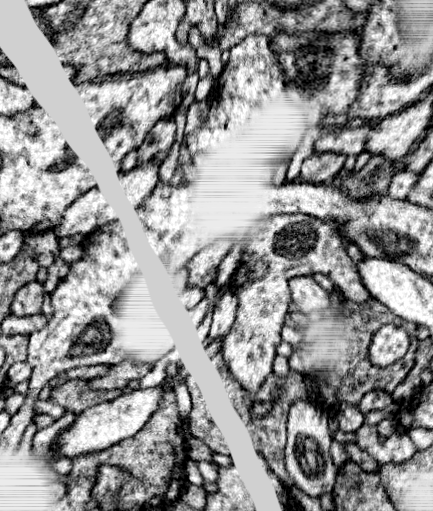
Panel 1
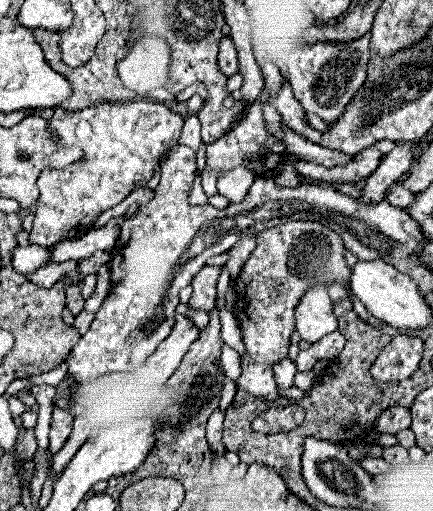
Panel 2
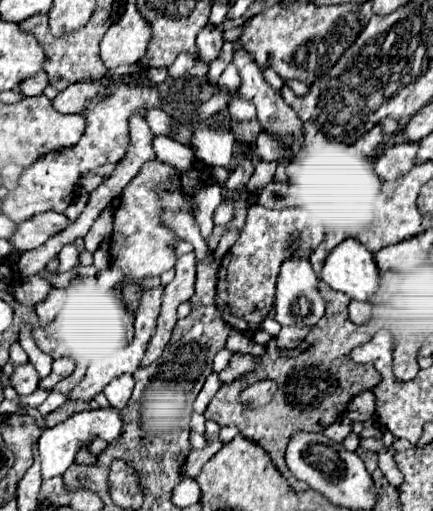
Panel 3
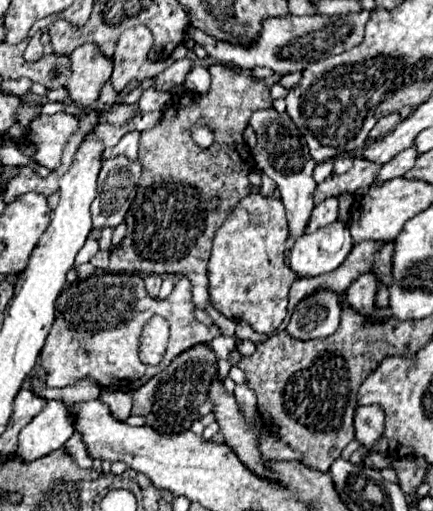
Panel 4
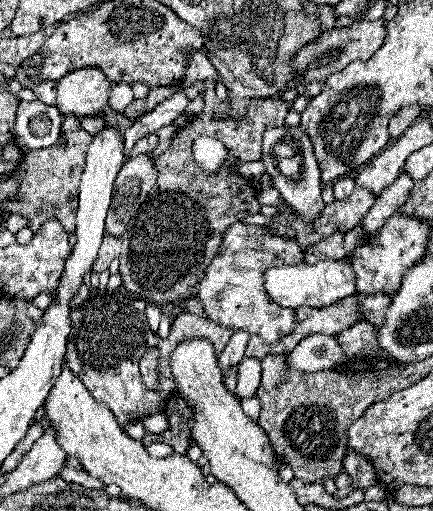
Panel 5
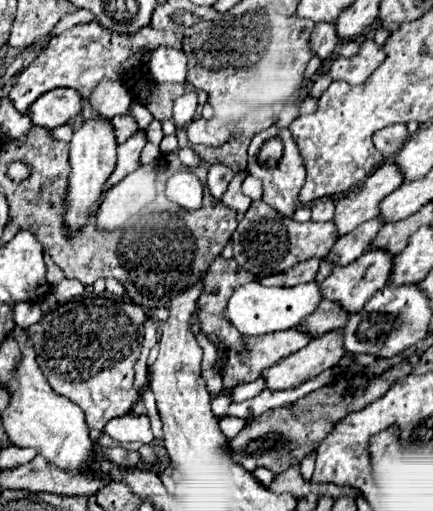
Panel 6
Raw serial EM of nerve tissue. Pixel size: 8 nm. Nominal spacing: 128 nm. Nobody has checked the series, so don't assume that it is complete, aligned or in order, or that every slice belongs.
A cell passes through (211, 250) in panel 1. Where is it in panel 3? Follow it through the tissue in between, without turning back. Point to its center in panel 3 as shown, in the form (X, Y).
(181, 289)

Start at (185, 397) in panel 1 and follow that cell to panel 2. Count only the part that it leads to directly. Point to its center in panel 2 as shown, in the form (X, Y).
(215, 424)

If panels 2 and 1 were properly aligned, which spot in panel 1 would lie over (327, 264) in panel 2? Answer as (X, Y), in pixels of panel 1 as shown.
(313, 246)

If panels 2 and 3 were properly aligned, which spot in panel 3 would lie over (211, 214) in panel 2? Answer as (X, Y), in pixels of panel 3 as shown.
(208, 195)

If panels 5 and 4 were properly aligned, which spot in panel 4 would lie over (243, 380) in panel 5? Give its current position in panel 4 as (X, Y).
(234, 362)

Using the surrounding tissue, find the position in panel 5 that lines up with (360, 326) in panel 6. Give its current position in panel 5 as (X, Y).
(383, 326)

